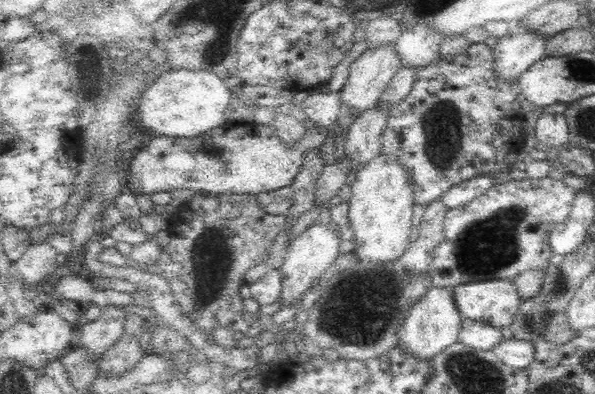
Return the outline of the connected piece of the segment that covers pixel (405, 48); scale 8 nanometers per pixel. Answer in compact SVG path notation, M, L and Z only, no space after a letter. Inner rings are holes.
M427 25L402 26L402 30L402 35L395 43L395 51L399 54L401 66L417 71L418 68L436 61L444 35Z

